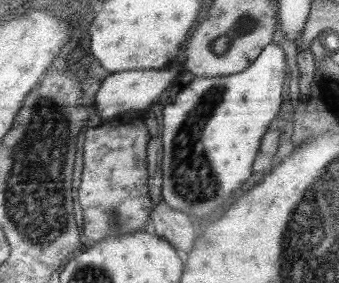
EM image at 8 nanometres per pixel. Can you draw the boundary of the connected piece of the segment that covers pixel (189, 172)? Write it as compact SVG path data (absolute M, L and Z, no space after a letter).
M270 42L267 46L262 48L260 55L257 55L257 58L254 62L244 71L237 72L233 75L228 76L219 76L219 77L197 77L191 76L191 74L187 71L183 71L182 75L178 77L178 81L174 83L180 83L178 85L178 89L174 87L172 91L176 93L174 95L174 101L166 101L166 105L164 105L164 115L162 115L162 129L164 133L162 135L162 145L164 145L164 157L162 157L162 193L164 195L163 201L169 206L174 207L174 209L180 209L180 211L184 211L184 213L188 213L188 215L196 215L196 217L208 217L212 211L216 211L218 207L222 207L230 197L232 197L232 193L236 191L236 189L240 189L242 185L244 185L244 181L250 177L250 173L255 175L252 171L252 163L254 162L254 155L258 153L258 147L260 147L260 139L264 137L264 133L268 132L270 129L270 125L275 121L279 110L280 105L282 104L283 97L282 91L284 89L284 78L288 74L288 67L285 63L286 61L286 53L282 46Z

